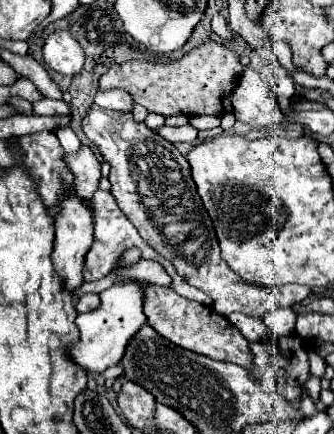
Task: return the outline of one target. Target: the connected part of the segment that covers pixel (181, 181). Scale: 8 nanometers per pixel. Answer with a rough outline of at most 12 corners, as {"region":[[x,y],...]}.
{"region":[[133,113],[83,133],[141,239],[221,315],[265,317],[299,285],[249,285],[221,257],[187,159]]}

